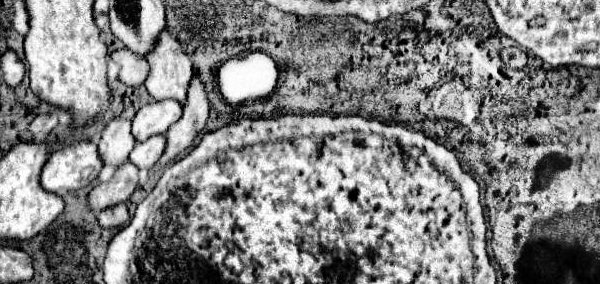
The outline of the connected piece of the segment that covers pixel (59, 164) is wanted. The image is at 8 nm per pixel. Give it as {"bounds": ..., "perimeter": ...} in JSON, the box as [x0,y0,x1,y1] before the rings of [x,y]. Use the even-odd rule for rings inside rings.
{"bounds":[39,143,101,195],"perimeter":[[[93,143],[67,145],[53,151],[41,169],[39,183],[45,191],[63,195],[67,191],[77,191],[87,187],[99,173],[101,159]]]}

